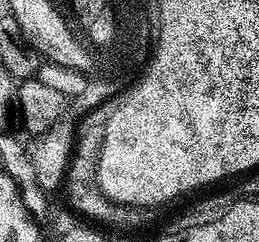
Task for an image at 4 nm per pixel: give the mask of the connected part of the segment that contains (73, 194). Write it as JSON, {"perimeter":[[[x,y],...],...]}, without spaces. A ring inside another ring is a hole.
{"perimeter":[[[105,102],[95,105],[89,112],[83,113],[79,118],[80,125],[74,128],[74,143],[72,157],[68,160],[68,172],[64,175],[62,185],[63,195],[68,195],[68,204],[80,216],[89,216],[89,221],[101,220],[104,224],[136,224],[141,213],[135,208],[125,208],[115,204],[100,192],[96,184],[96,171],[98,158],[102,154],[102,138],[106,138],[106,122],[110,122],[113,105]]]}

